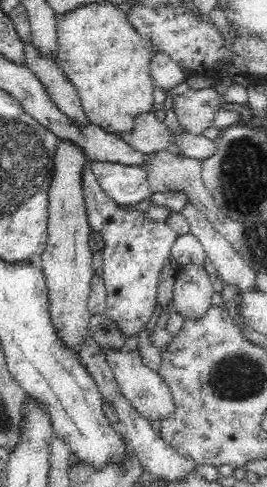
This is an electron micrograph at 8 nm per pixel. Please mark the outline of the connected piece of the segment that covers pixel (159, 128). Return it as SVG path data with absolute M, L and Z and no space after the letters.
M154 111L138 114L132 129L117 136L144 155L168 150L172 141L171 131L164 122L158 121Z

